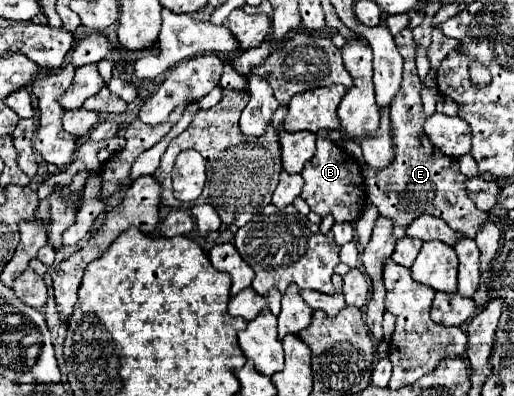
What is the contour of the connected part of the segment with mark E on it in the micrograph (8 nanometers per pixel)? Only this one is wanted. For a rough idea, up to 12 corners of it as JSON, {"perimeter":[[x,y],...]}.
{"perimeter":[[411,30],[391,102],[395,158],[365,168],[369,202],[395,238],[421,214],[475,238],[487,222],[457,158],[425,136]]}

